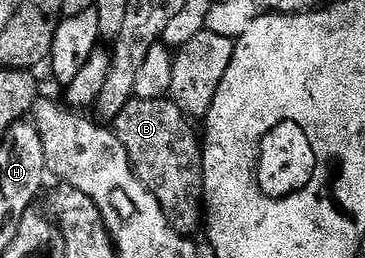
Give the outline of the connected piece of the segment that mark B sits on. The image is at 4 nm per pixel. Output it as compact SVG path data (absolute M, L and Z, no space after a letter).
M134 97L129 104L125 104L125 108L121 108L121 112L113 120L114 132L129 156L129 164L133 168L137 180L141 180L141 184L145 184L145 188L149 188L149 192L153 192L153 196L161 204L161 212L165 212L169 224L184 236L194 235L194 230L198 226L200 229L205 218L203 147L200 135L198 133L195 135L195 130L191 125L193 125L192 119L183 114L181 108L170 97L154 98L153 100Z

